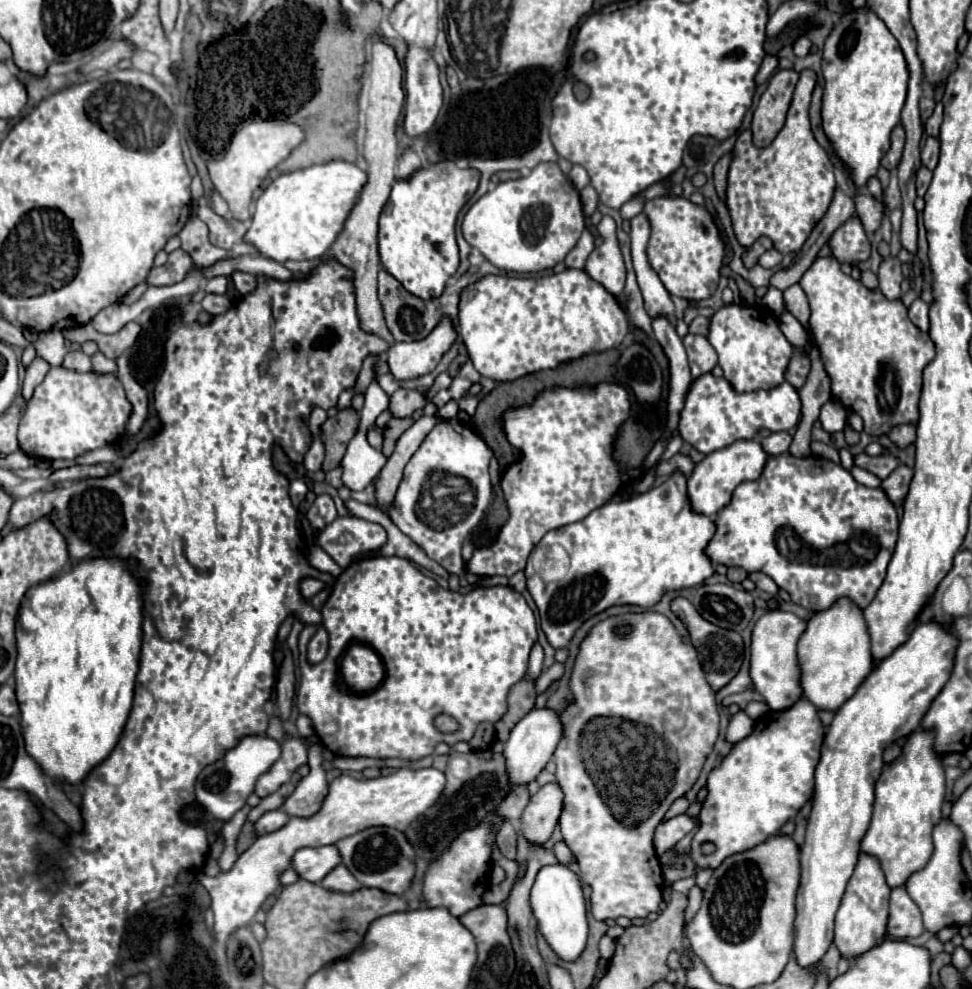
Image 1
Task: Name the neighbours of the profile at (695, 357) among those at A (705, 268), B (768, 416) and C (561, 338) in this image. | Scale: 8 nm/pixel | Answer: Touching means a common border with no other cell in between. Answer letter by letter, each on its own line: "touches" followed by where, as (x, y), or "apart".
A: apart
B: touches (702, 374)
C: apart

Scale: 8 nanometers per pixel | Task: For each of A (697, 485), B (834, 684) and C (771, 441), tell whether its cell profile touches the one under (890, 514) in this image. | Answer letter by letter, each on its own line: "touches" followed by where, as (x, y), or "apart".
A: touches (741, 483)
B: touches (836, 600)
C: touches (778, 454)

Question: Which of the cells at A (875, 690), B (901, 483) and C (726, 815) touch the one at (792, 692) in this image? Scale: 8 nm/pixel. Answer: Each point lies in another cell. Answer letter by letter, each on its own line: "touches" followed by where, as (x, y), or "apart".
A: apart
B: apart
C: touches (787, 707)

